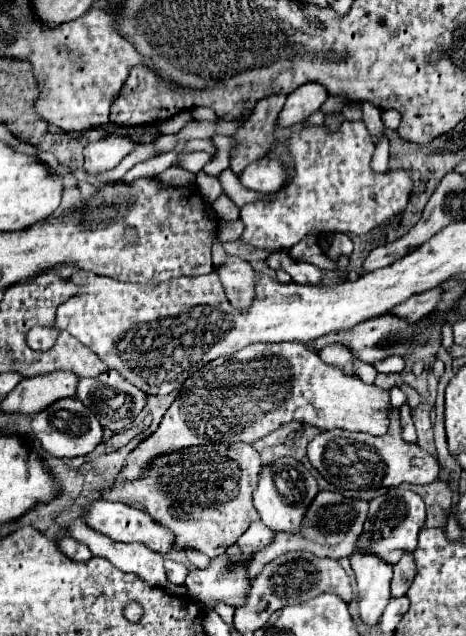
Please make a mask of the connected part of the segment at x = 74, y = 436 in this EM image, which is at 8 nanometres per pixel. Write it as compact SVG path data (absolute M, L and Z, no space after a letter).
M75 397L59 399L47 409L43 409L41 413L37 413L31 421L31 429L33 429L35 439L41 443L43 451L47 451L53 457L61 457L61 459L73 459L73 457L87 455L101 443L101 437L103 437L103 427L97 421L97 417Z

